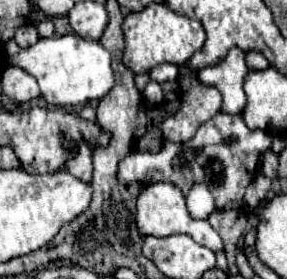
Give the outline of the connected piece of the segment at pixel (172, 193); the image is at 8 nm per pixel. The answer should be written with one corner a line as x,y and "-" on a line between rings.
155,182
145,186
145,194
137,200
137,226
143,236
173,236
173,234
189,234
197,244
209,246
213,252
223,248
219,234
207,220
197,220
187,210
187,200
181,188
169,182

